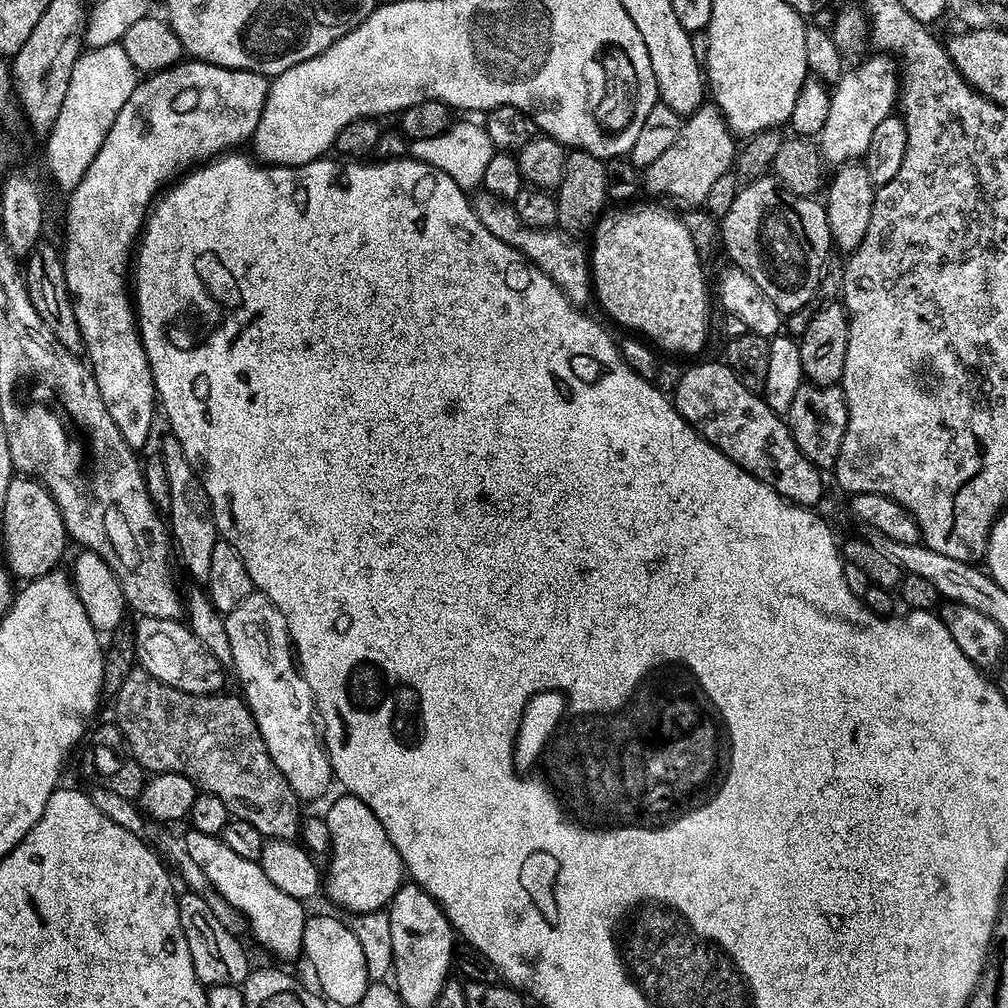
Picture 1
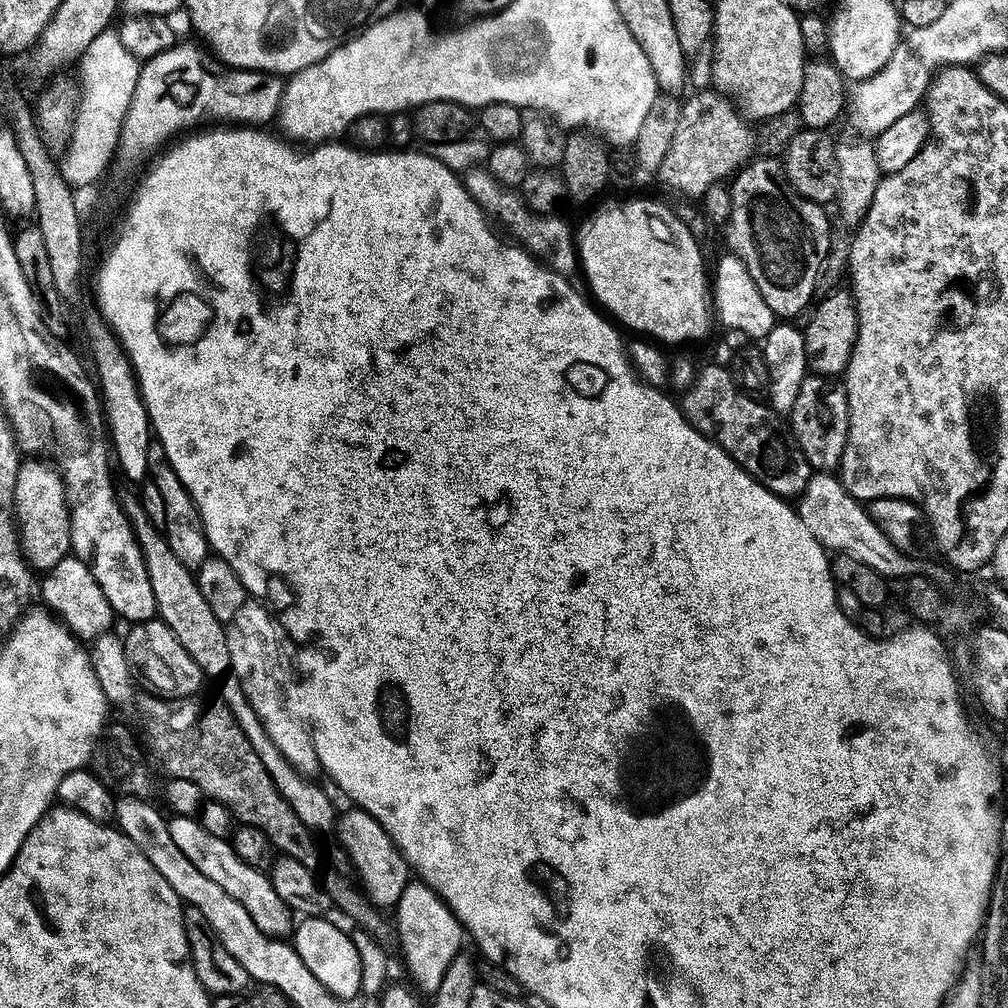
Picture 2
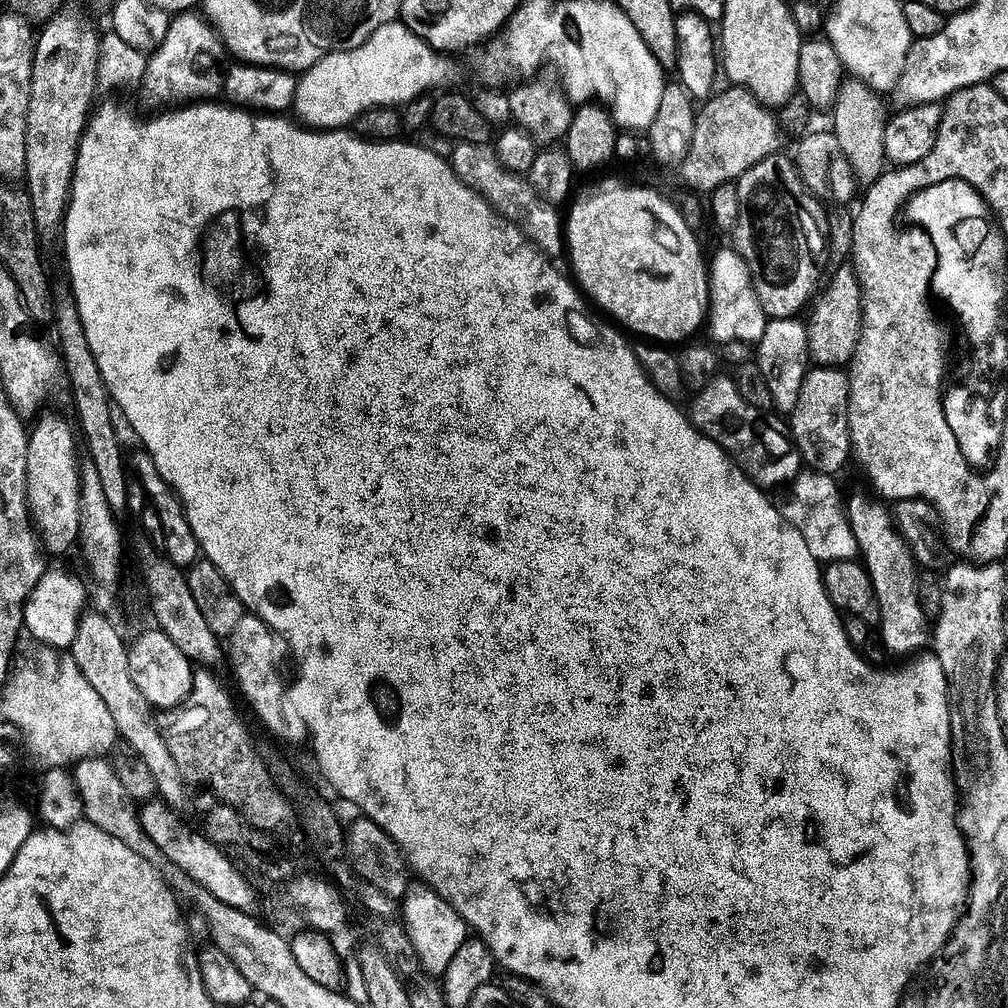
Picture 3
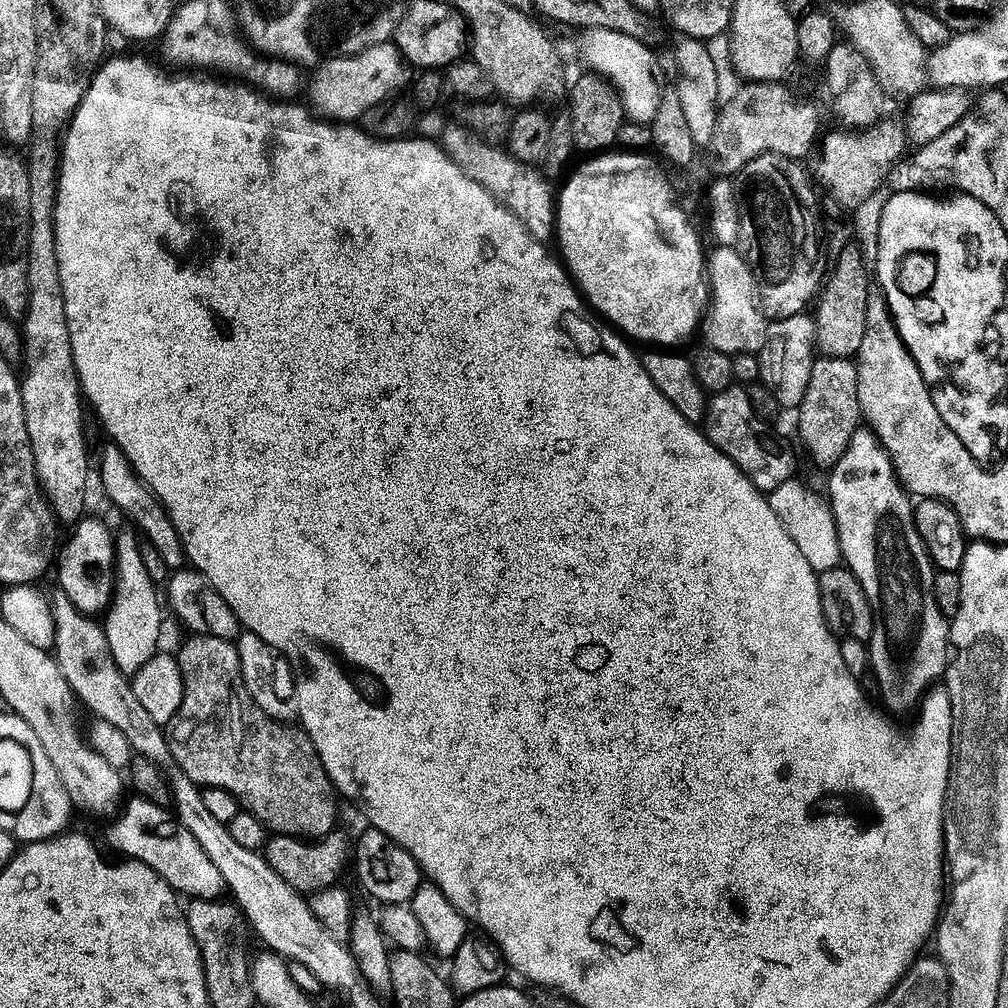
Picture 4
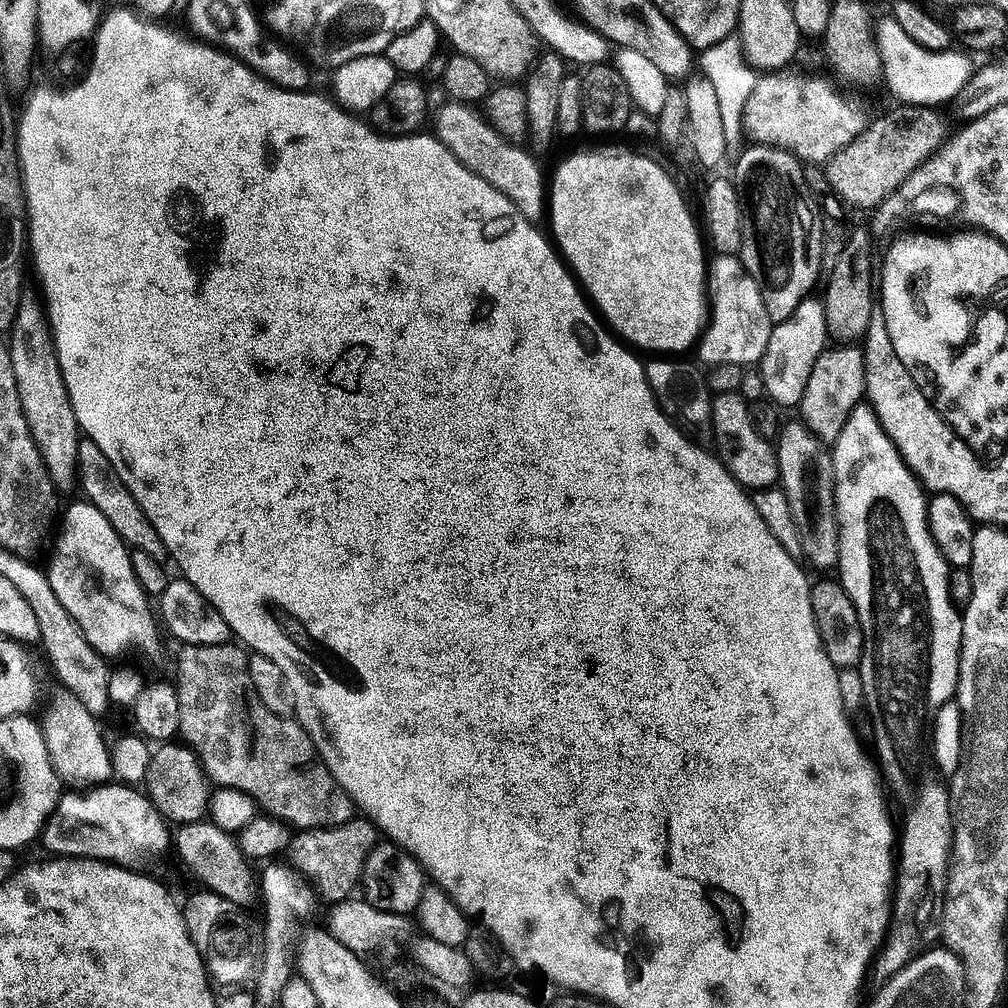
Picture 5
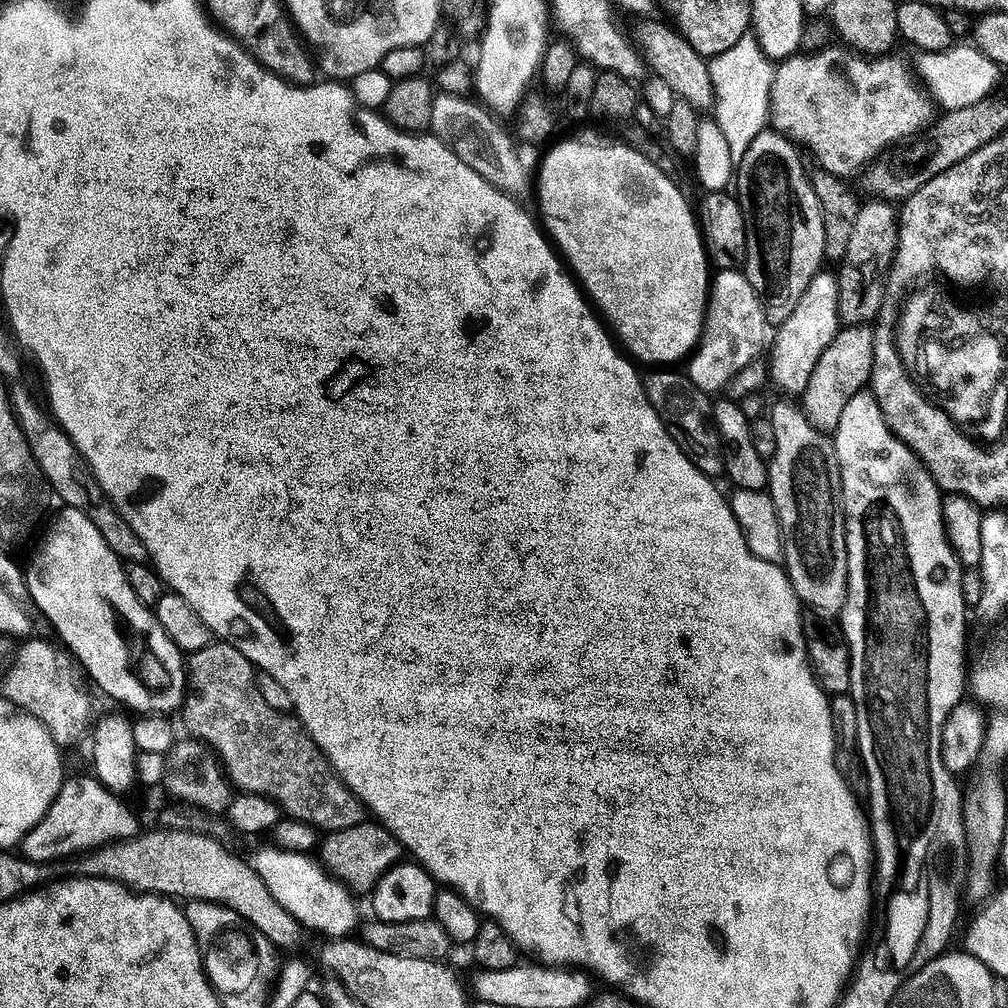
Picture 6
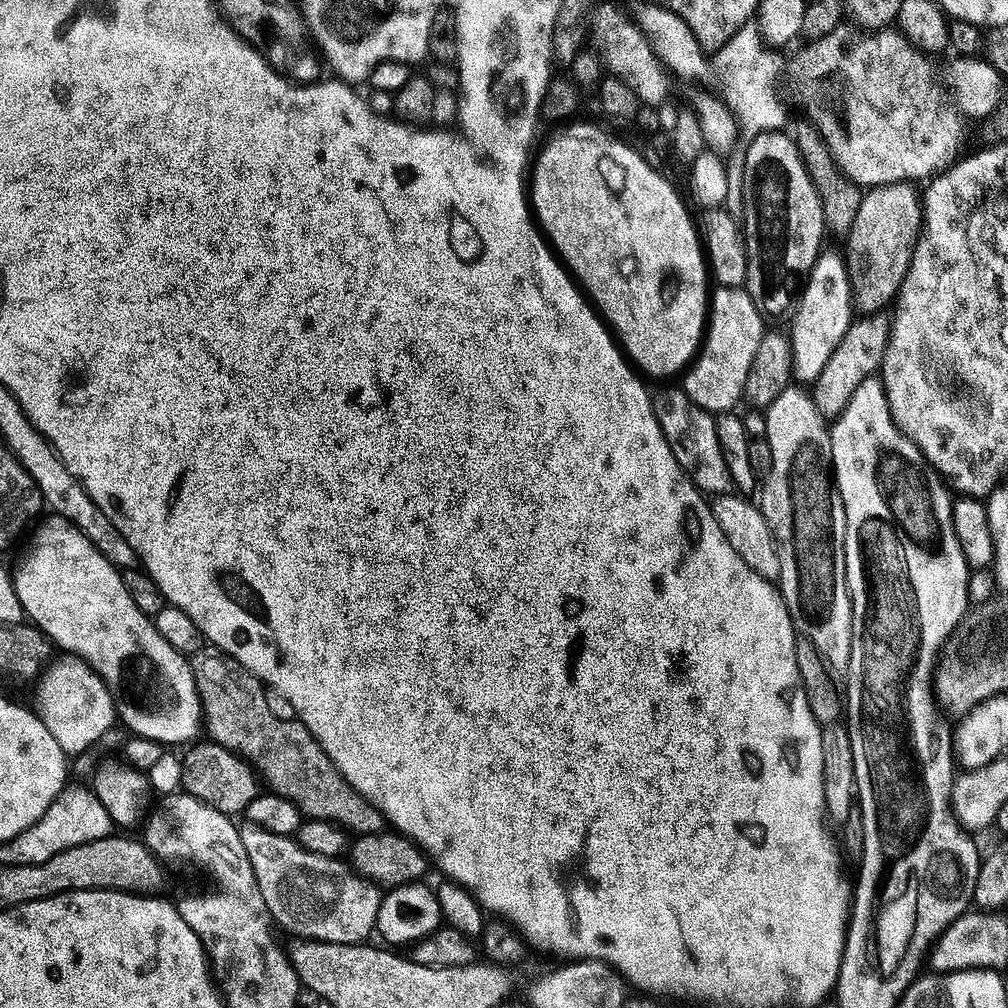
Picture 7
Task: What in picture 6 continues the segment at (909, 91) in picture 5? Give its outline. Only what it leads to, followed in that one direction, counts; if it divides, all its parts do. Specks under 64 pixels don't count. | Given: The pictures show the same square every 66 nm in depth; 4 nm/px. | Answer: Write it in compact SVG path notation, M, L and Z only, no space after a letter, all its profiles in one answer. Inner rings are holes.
M956 44L948 51L923 53L917 59L917 77L923 82L933 101L947 113L966 109L989 99L995 93L993 91L1002 75L998 64L970 44Z

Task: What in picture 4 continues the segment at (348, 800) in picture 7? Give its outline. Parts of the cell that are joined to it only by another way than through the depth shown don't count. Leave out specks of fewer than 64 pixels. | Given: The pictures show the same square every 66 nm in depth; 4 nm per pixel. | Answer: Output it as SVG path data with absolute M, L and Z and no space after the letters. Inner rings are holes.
M196 634L188 639L192 640L186 641L180 652L178 651L181 674L185 682L185 698L181 710L200 718L208 728L214 728L216 732L200 732L198 740L206 742L198 742L198 756L182 756L184 728L179 733L180 741L169 738L175 767L188 775L201 789L217 788L228 791L237 800L239 807L258 818L269 833L277 836L323 838L337 831L336 819L340 816L341 801L308 733L303 727L291 728L291 723L274 719L261 706L255 704L246 688L246 682L243 681L242 659L239 658L239 650L233 641L203 634Z

